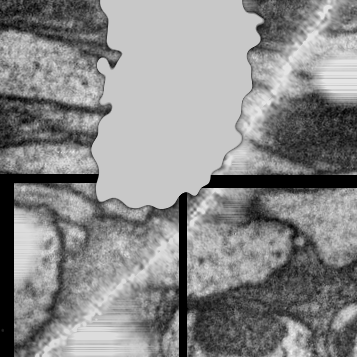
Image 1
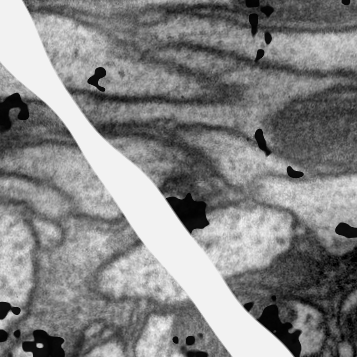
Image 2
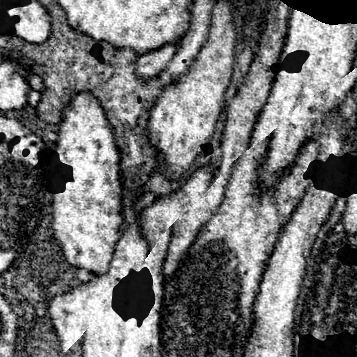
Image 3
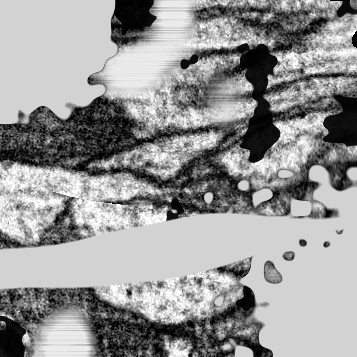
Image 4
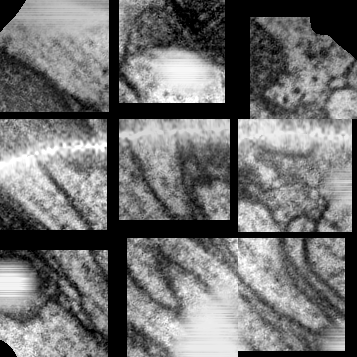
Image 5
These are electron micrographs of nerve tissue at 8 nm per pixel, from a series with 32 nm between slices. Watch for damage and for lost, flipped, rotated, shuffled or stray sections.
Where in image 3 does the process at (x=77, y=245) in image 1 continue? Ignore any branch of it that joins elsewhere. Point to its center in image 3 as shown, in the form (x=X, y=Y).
(x=150, y=64)

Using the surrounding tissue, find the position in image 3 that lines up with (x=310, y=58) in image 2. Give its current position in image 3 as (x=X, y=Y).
(x=272, y=295)

